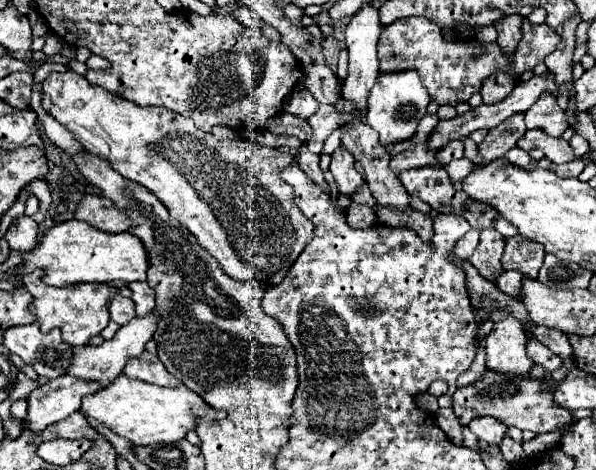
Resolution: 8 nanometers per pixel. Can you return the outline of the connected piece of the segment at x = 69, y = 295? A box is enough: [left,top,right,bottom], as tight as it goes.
[22,269,118,347]

